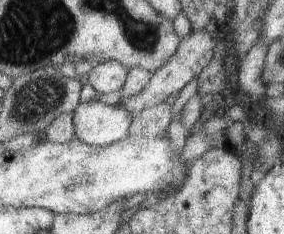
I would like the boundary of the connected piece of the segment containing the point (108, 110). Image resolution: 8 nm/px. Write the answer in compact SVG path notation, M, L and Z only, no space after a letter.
M81 102L73 111L76 138L86 144L106 146L129 135L132 112L118 104Z

